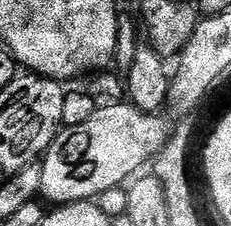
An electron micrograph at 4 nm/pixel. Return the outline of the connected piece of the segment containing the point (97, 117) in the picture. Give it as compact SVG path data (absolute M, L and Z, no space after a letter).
M99 108L84 124L64 127L45 151L40 163L40 197L57 206L96 200L103 192L128 183L145 161L156 158L166 139L165 122L157 114L144 114L132 108Z

